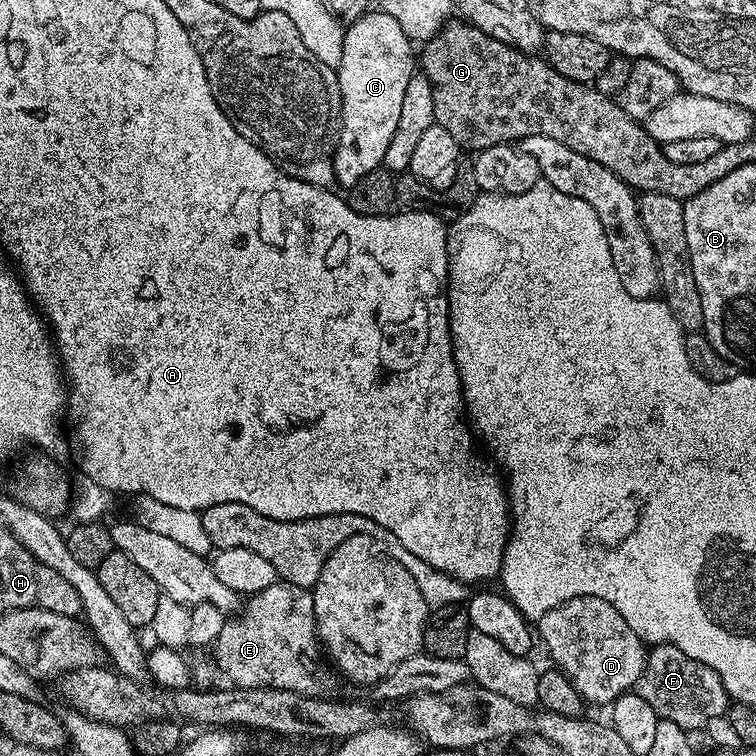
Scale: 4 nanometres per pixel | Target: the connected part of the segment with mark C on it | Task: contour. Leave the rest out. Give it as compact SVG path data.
M369 10L344 28L342 62L336 69L340 83L340 139L336 141L336 153L332 155L335 183L341 184L344 190L352 189L359 180L366 178L366 174L384 163L386 146L390 146L390 138L394 138L394 130L398 126L406 86L418 68L418 60L414 52L412 56L412 48L413 41L409 40L402 26L398 26L396 19L390 18L390 14L383 10Z

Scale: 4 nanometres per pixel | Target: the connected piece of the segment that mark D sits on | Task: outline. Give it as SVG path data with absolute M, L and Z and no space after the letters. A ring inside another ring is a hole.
M583 596L582 598L570 598L562 602L562 606L554 606L538 622L538 636L544 639L548 652L552 655L551 663L559 668L568 680L574 685L576 691L584 697L589 705L604 704L611 706L624 692L631 692L636 687L638 678L644 669L644 657L646 645L644 641L630 630L630 625L610 602L602 602L602 598Z

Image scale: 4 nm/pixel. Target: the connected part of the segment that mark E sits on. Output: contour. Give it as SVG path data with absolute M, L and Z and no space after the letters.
M277 582L247 597L242 611L222 626L214 651L217 669L223 675L225 672L235 687L294 690L298 694L325 698L335 693L332 691L337 677L316 634L314 598L302 586Z

